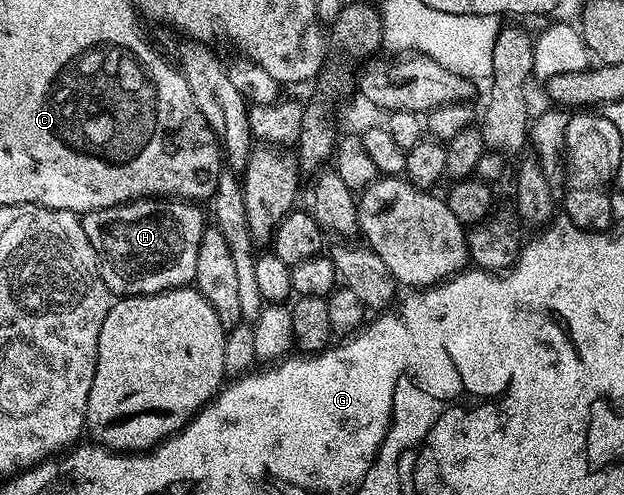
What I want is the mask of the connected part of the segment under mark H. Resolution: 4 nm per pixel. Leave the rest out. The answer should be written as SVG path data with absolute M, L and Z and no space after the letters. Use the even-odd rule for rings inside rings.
M146 197L80 216L83 233L97 254L101 276L109 279L106 289L110 296L154 295L193 283L199 241L207 226L204 213L197 207L196 202L176 197Z

